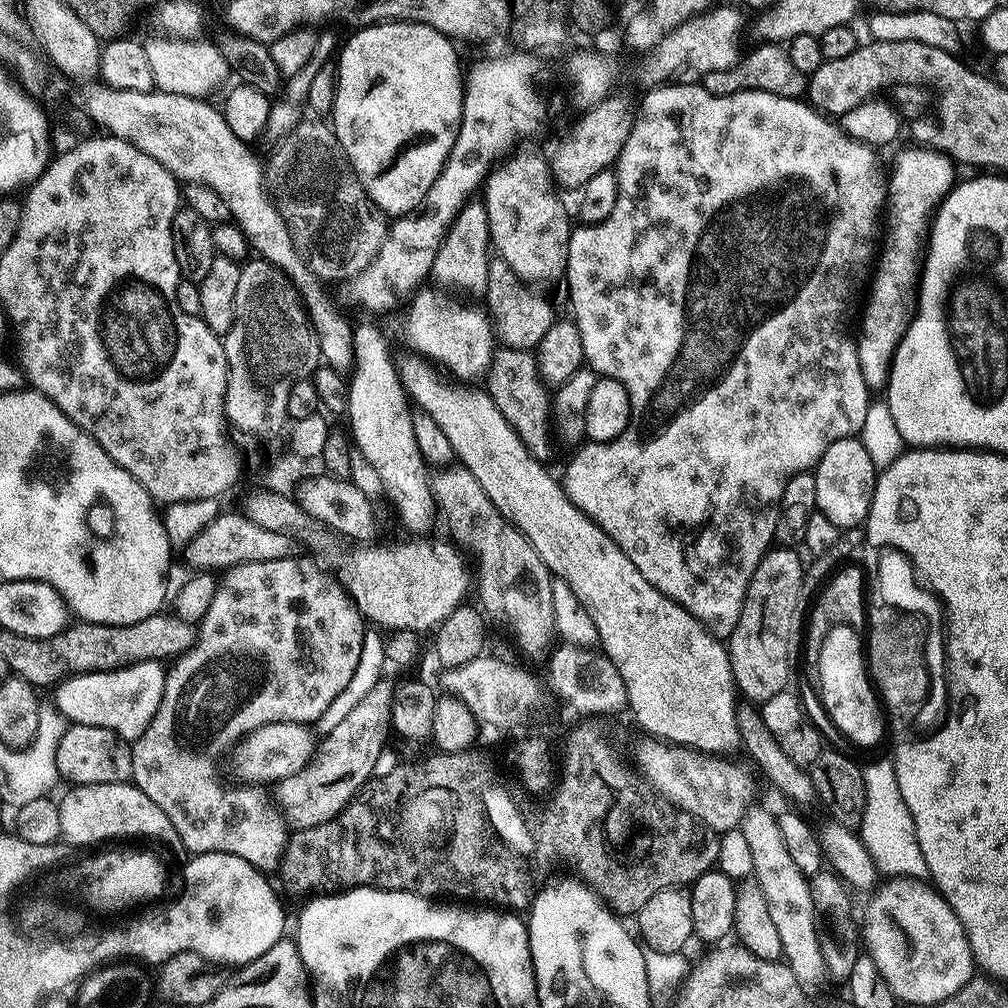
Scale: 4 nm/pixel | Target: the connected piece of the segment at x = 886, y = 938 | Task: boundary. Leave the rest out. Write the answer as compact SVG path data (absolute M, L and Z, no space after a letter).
M892 878L886 883L878 896L871 897L864 924L862 920L862 944L867 956L874 958L878 974L886 978L886 986L901 1005L934 1006L958 994L974 974L972 951L962 922L933 887L907 878Z

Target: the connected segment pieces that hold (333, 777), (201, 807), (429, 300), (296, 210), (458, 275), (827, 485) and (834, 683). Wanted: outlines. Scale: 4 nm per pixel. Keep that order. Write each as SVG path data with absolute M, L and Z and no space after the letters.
M391 683L376 684L374 690L370 690L370 694L366 694L366 698L362 698L362 702L358 702L358 706L354 706L354 710L350 710L350 714L346 714L346 718L338 722L338 726L327 729L328 737L325 740L323 737L319 741L316 754L307 767L298 774L279 781L278 788L284 795L285 805L283 804L283 807L286 809L287 819L293 825L296 823L297 829L313 828L322 826L322 822L330 822L330 818L337 816L357 792L373 779L374 762L378 762L378 754L382 754L389 747L388 732L390 733L392 725L392 690Z
M293 554L278 558L274 561L250 562L249 564L238 564L232 566L226 573L226 580L217 589L215 600L210 604L210 610L206 610L203 618L203 628L199 633L196 643L188 652L180 656L172 665L173 668L167 669L164 678L164 693L162 702L146 730L131 745L132 749L132 778L131 783L135 784L170 822L176 831L176 840L184 843L189 848L189 853L199 854L201 852L233 852L238 858L250 862L256 868L269 870L268 868L279 869L282 864L282 857L288 846L290 828L286 823L286 816L279 807L272 805L272 800L263 792L263 787L257 786L252 782L244 782L241 788L235 788L232 784L224 784L220 777L220 772L216 769L216 763L220 760L223 752L228 752L237 747L245 738L252 736L253 733L264 729L268 724L276 722L298 722L299 724L311 725L312 720L319 721L324 712L346 690L346 682L354 678L354 670L358 670L358 658L362 652L362 642L366 631L366 621L361 616L356 605L349 599L343 587L337 584L331 575L326 576L312 560L299 560L299 555Z
M438 286L423 287L409 299L404 318L406 340L420 355L442 364L458 378L474 382L487 373L496 349L495 325L488 310L462 300L455 293Z
M316 118L301 119L293 132L283 133L284 141L266 160L266 187L290 230L290 238L310 270L323 282L348 280L360 275L376 260L378 250L390 227L389 217L369 200L348 155L342 150L335 131Z
M472 198L465 203L464 208L452 219L452 224L445 232L444 238L434 254L431 279L437 285L447 286L452 290L465 288L468 292L484 294L488 291L489 263L488 215L483 203L479 199Z
M847 436L834 442L820 455L816 461L814 475L817 482L816 507L834 526L842 530L856 530L868 519L868 511L872 505L872 495L876 489L878 469L870 462L870 454L866 454L866 446L858 438Z
M836 626L826 634L814 672L820 679L820 700L832 724L848 740L872 748L884 736L884 718L877 689L868 671L866 644L861 633L850 626Z

